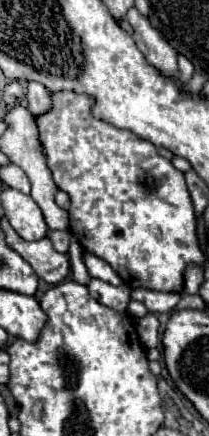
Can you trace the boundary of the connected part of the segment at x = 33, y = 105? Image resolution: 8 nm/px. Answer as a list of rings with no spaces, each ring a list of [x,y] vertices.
[[[29,82],[27,84],[27,108],[29,112],[37,118],[37,114],[45,114],[45,110],[49,110],[51,102],[49,102],[49,92],[45,86],[41,86],[39,82]]]

